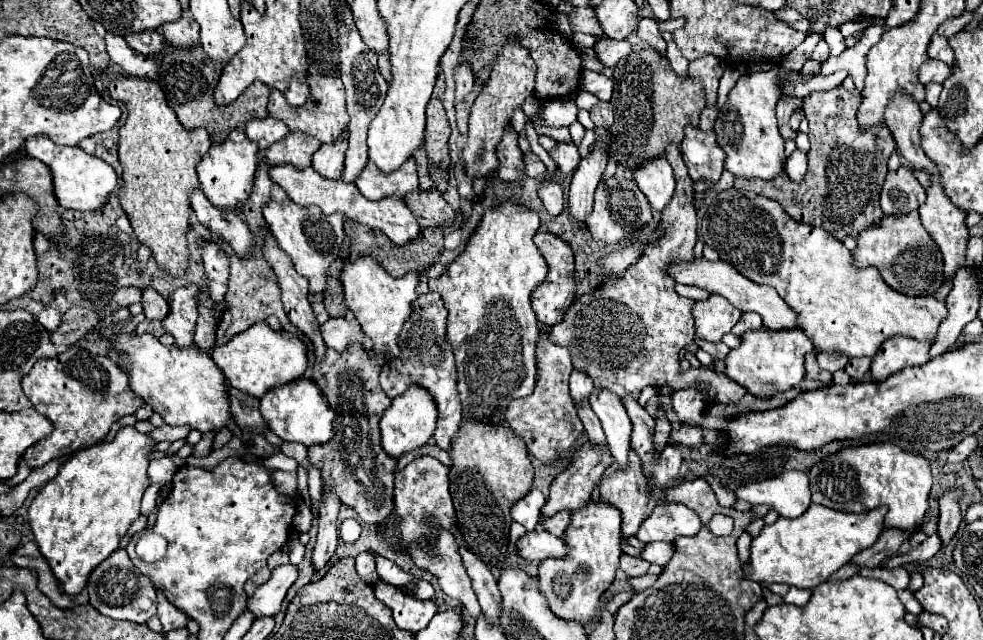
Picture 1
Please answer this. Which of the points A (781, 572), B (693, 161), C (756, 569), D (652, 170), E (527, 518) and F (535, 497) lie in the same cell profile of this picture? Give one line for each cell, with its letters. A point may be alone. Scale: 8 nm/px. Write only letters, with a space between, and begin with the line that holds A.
A C
B
D
E F

